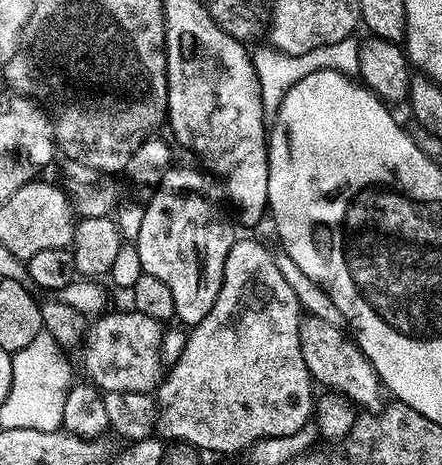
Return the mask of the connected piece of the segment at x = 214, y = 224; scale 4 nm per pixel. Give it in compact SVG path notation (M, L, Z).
M168 168L158 185L154 186L152 193L155 194L143 209L139 234L133 238L133 244L140 256L143 271L153 275L153 279L161 279L161 283L169 287L173 294L175 317L184 326L194 327L201 323L201 319L205 319L205 315L209 315L209 311L213 311L213 303L217 303L217 291L221 291L225 271L225 255L229 255L229 247L233 247L237 240L237 232L236 226L231 226L226 215L203 194L202 175L195 169L175 168Z

